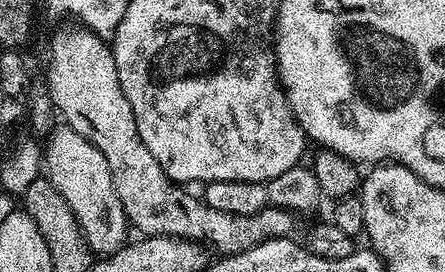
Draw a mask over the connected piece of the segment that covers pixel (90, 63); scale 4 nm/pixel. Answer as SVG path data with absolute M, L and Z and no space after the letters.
M84 27L61 29L53 37L53 51L45 69L47 96L59 117L71 131L83 135L99 147L107 167L111 167L111 180L115 182L115 195L123 203L125 220L147 237L185 237L214 245L218 254L243 253L272 237L287 237L294 231L294 214L285 207L264 209L253 217L220 213L209 208L200 196L192 197L188 188L172 181L159 167L155 155L139 139L135 111L123 95L119 71L115 71L115 55L110 42Z

